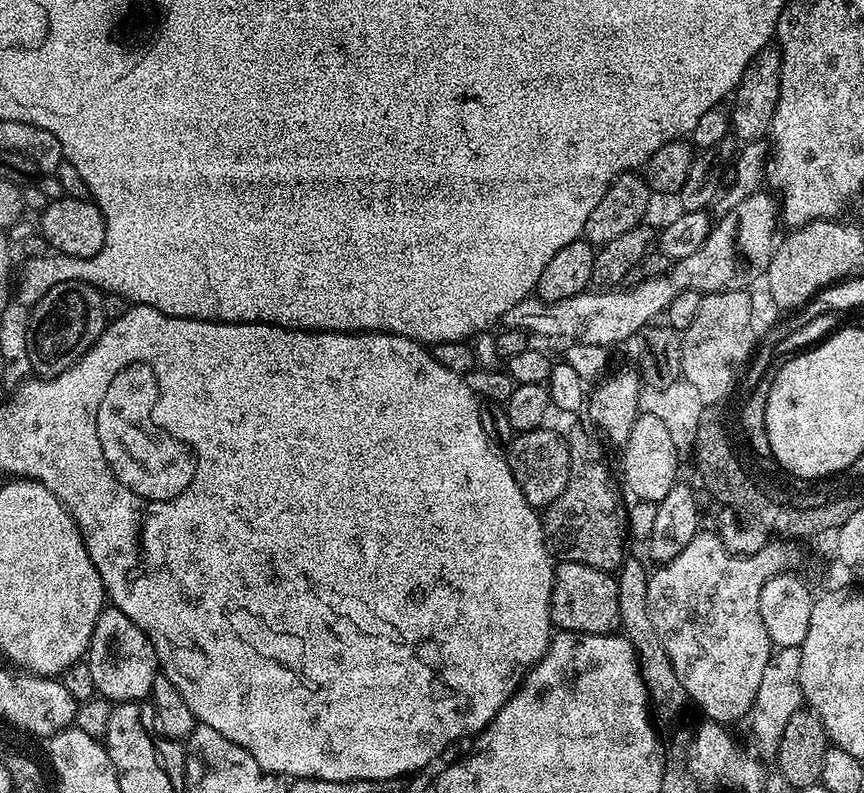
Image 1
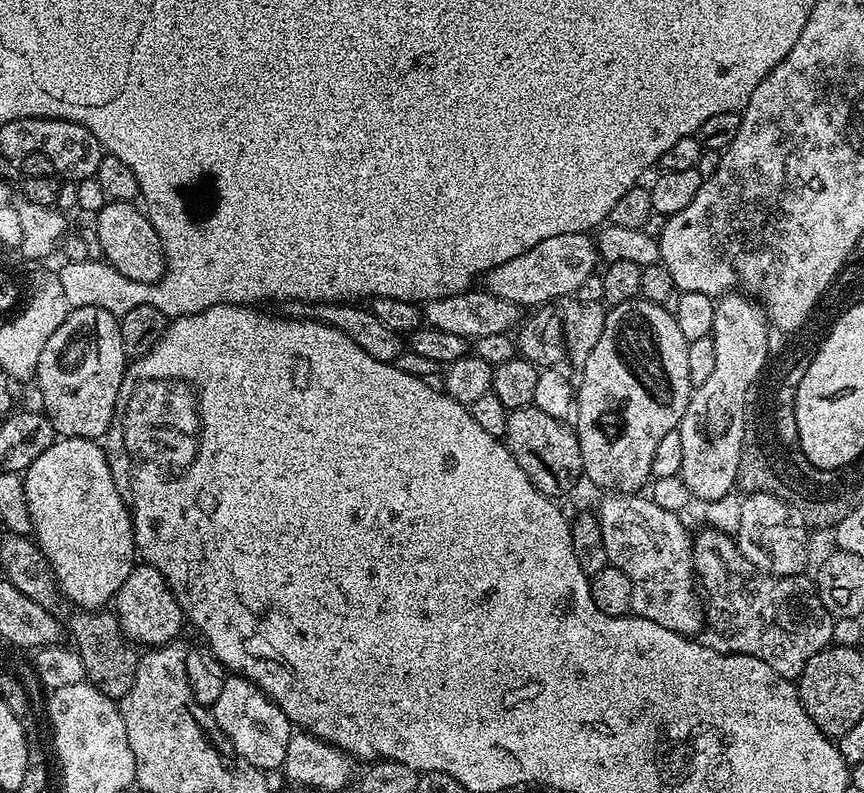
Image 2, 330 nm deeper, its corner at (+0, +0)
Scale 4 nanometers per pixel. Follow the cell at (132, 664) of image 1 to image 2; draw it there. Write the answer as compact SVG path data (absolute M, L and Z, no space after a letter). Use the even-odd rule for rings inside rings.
M143 562L133 567L126 582L122 582L122 586L116 591L114 611L124 635L140 646L173 643L179 637L176 635L186 628L184 612L178 606L171 589L168 588L168 579L158 570L154 570L154 566Z

